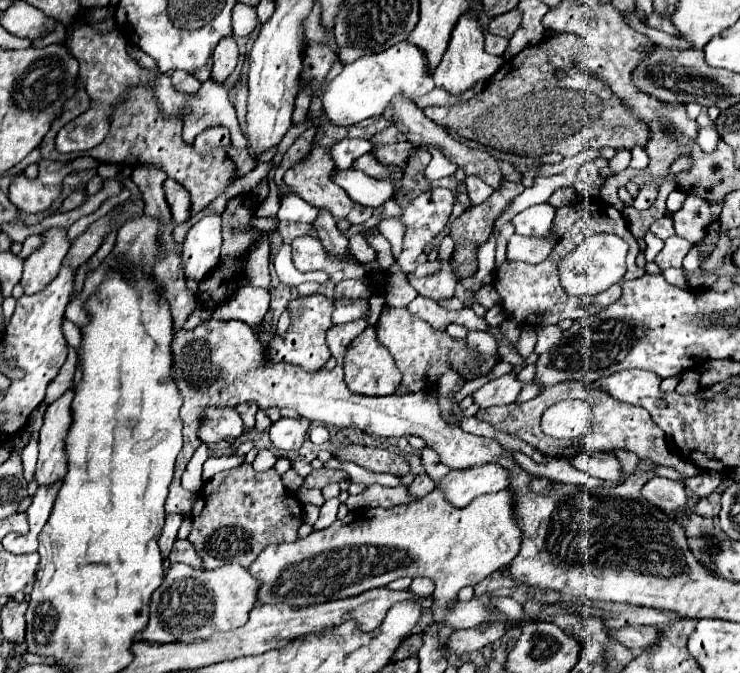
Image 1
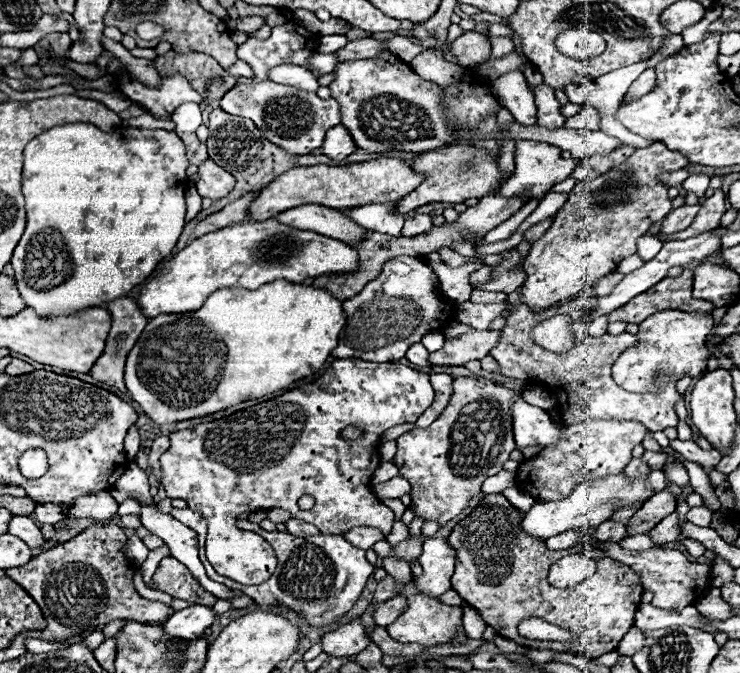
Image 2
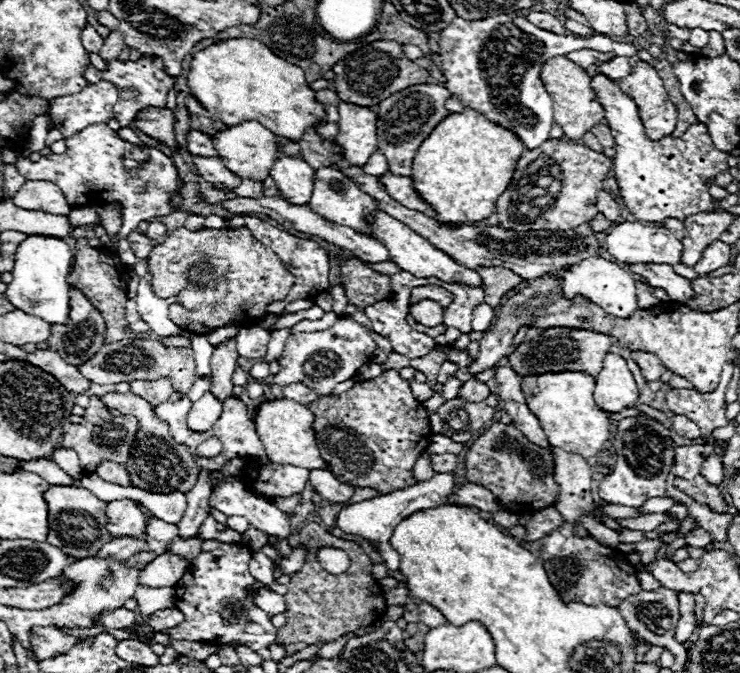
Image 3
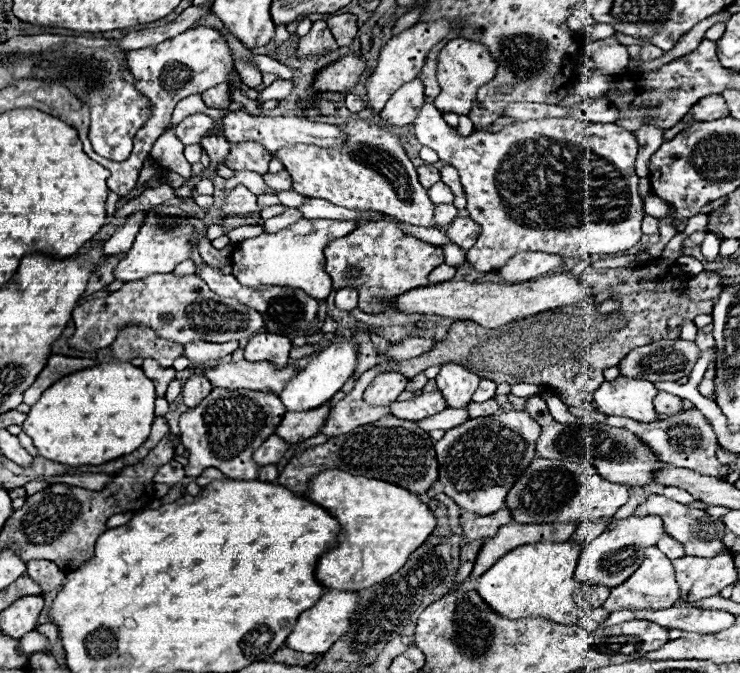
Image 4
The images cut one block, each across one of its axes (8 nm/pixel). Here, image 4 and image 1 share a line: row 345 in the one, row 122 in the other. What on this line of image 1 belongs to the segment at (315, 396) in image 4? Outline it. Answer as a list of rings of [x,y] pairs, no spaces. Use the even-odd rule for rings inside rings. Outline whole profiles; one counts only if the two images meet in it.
[[[398,42],[388,50],[362,56],[356,62],[346,64],[342,72],[324,90],[322,106],[332,124],[352,126],[366,118],[382,116],[386,106],[390,106],[396,96],[404,96],[406,100],[416,102],[416,98],[428,94],[434,87],[426,54],[422,54],[422,50],[418,50],[410,42]]]

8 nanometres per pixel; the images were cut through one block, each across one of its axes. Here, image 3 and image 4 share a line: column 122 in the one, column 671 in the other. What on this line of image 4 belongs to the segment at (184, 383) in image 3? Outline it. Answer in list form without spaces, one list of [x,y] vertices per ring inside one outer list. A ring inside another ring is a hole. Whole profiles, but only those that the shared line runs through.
[[[660,340],[634,348],[620,362],[620,374],[642,376],[644,380],[670,380],[676,382],[692,374],[700,350],[688,340]]]

